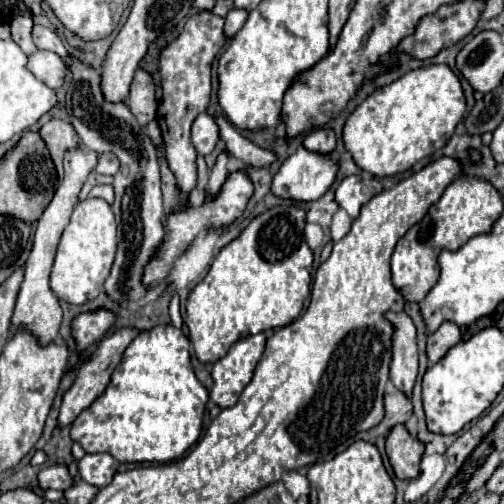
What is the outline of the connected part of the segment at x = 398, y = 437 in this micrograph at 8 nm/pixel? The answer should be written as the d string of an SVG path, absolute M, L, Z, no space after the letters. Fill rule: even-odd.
M397 424L387 436L387 456L393 466L393 472L401 480L419 476L419 462L423 456L425 444L411 436L403 424Z

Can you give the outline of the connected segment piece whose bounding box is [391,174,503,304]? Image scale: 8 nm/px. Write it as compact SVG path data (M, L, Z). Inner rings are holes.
M459 176L455 178L441 198L427 210L421 222L411 226L407 234L397 242L393 252L393 284L399 290L399 294L409 302L421 302L429 288L437 282L439 276L439 264L437 256L441 250L457 250L461 248L469 238L491 232L493 222L503 212L503 198L493 188L491 182L477 178L477 176Z

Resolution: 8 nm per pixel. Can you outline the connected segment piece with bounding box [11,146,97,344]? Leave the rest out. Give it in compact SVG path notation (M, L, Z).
M77 146L77 148L65 152L63 162L65 162L65 178L59 184L51 204L45 208L43 216L37 222L37 230L35 230L35 238L33 238L33 250L31 250L29 260L25 264L25 278L21 282L19 298L17 298L15 312L13 312L13 328L11 328L11 332L15 332L21 324L25 324L27 330L31 330L43 344L53 342L59 336L59 324L61 324L61 316L63 316L59 300L53 294L53 290L49 288L49 274L51 274L51 266L53 266L53 260L55 260L55 250L57 250L57 244L59 244L59 238L61 238L65 226L69 224L73 208L79 202L77 196L79 196L87 176L91 174L91 170L95 170L95 166L97 166L97 154L87 152L83 146Z

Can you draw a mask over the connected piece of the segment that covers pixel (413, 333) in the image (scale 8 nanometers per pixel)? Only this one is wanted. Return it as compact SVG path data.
M387 312L385 318L393 326L391 382L411 396L411 388L417 378L417 330L405 312Z

